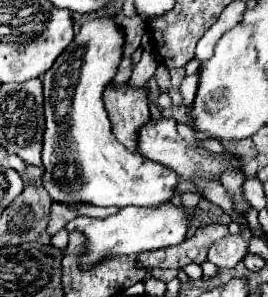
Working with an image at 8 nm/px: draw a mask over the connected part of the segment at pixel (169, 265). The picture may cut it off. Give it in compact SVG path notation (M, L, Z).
M222 224L201 227L193 237L187 237L175 247L165 247L159 251L147 251L139 255L139 265L143 269L161 267L161 269L181 269L187 263L203 263L207 259L209 247L230 234L228 226Z

